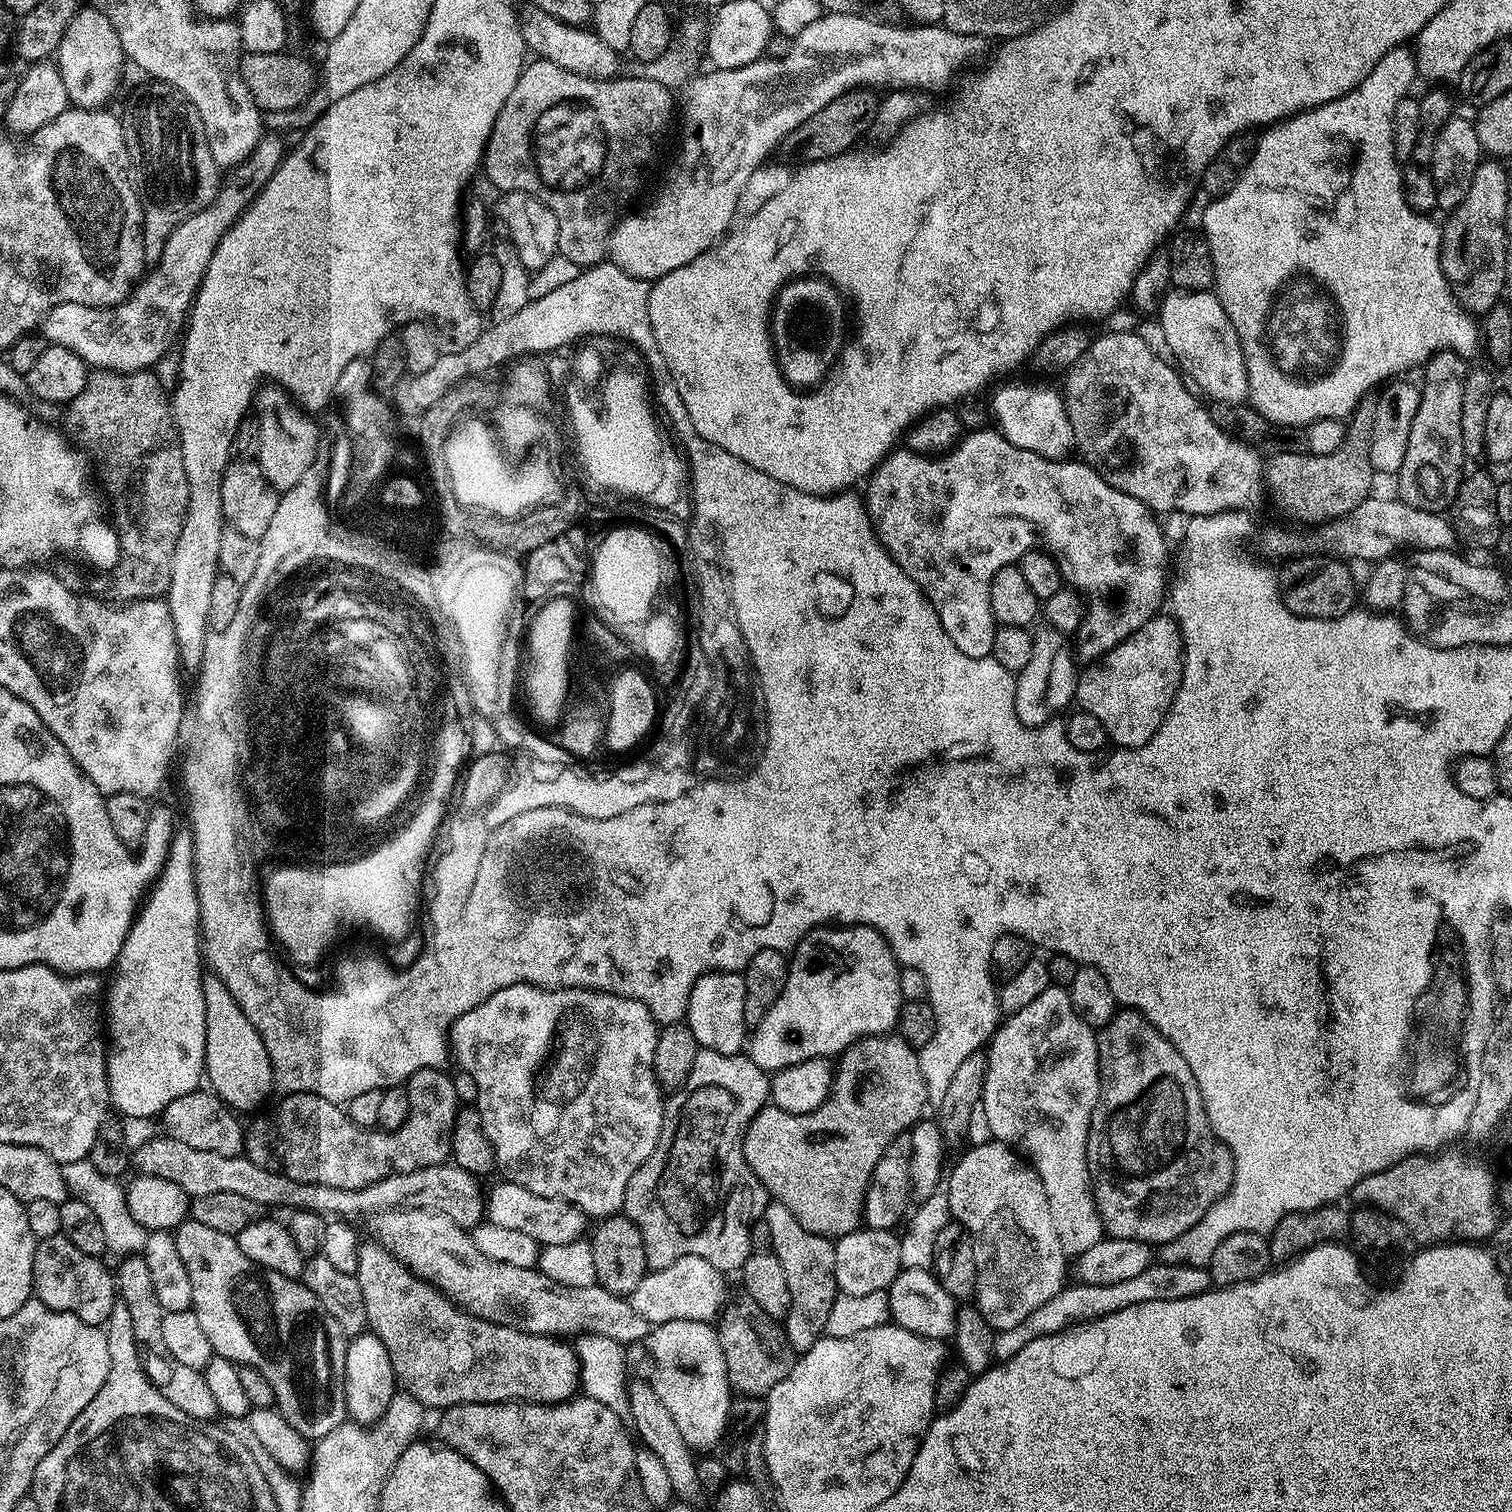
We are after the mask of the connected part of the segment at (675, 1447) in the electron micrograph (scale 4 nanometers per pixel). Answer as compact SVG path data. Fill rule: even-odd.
M632 1378L628 1380L628 1401L630 1402L631 1427L639 1443L649 1448L654 1454L658 1454L658 1459L662 1462L666 1474L670 1474L670 1486L673 1493L684 1502L699 1501L702 1489L698 1482L697 1459L694 1457L693 1449L689 1448L688 1443L682 1438L682 1432L675 1425L674 1418L666 1411L666 1406L662 1406L662 1398L658 1398L658 1394L652 1389L647 1379L634 1380Z

